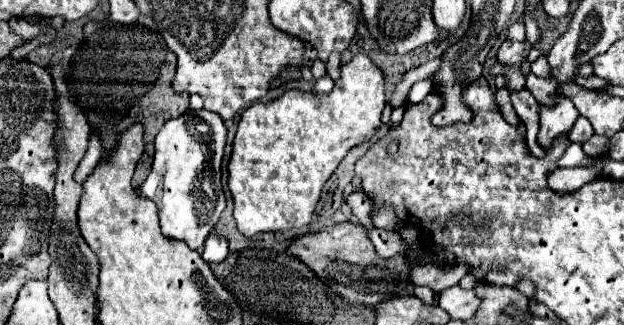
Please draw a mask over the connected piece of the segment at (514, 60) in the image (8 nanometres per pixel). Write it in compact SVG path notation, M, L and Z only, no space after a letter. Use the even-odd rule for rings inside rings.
M503 41L497 49L497 61L507 65L507 67L521 67L523 63L523 51L525 51L525 45L523 43L517 43L517 41Z

